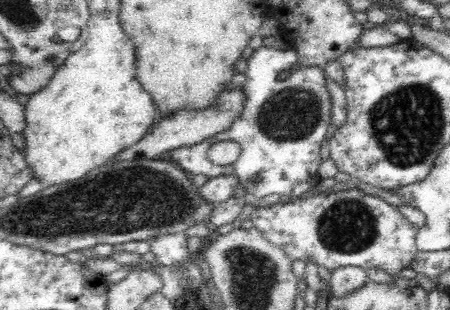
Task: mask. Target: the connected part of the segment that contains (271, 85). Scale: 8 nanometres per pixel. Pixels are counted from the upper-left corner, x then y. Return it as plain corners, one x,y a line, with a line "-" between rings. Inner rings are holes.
261,46
254,50
247,58
247,69
243,73
245,81
242,83
245,92
245,107
233,120
232,126
225,128
215,136
221,141
231,140
239,143
241,153
231,165
215,165
207,155
210,143
201,142
192,146
177,147
165,153
165,156
177,163
185,172
205,177
221,177
234,175
238,179
238,186
245,189
244,200
255,205
267,195
287,195
287,197
302,196
305,191
316,186
321,180
317,168
322,163
320,144
327,137
327,129
332,124
331,96
326,88
326,72
323,66
309,65
303,67
298,63
298,53
295,48
275,49

